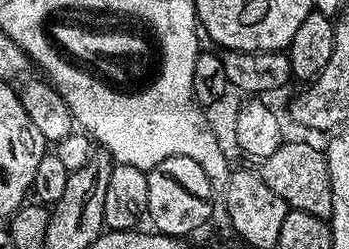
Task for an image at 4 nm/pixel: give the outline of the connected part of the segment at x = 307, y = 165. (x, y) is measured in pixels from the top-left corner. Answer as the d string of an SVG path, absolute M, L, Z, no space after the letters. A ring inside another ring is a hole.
M283 141L272 156L261 159L256 173L284 200L291 210L308 212L317 218L329 219L332 212L332 180L328 172L325 153L321 149L309 146L306 142Z

